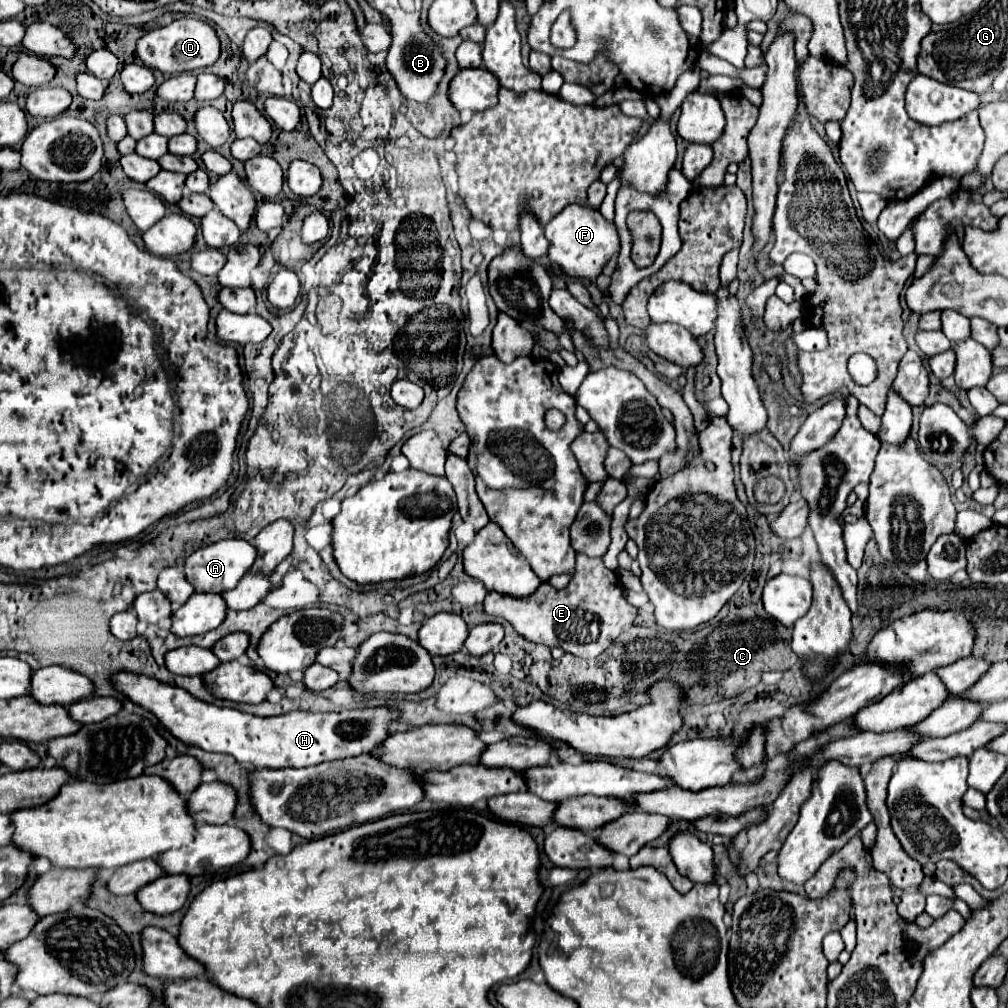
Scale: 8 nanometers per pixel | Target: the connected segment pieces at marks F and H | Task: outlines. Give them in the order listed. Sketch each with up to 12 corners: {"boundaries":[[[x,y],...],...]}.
{"boundaries":[[[570,203],[546,227],[548,259],[594,281],[620,253],[618,229]],[[150,677],[114,685],[180,741],[248,769],[380,749],[394,707],[256,717]]]}

